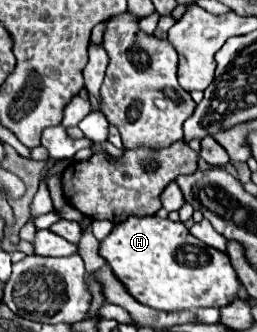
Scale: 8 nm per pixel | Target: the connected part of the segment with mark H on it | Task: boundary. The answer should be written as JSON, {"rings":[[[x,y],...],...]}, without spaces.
{"rings":[[[130,216],[126,222],[114,226],[108,238],[100,244],[100,254],[108,260],[108,266],[114,274],[126,284],[128,292],[142,304],[156,310],[198,310],[198,308],[224,308],[228,302],[236,300],[236,292],[240,292],[240,280],[236,278],[236,270],[230,264],[226,252],[216,250],[212,246],[204,246],[198,238],[194,238],[182,222],[162,220],[158,216]]]}

